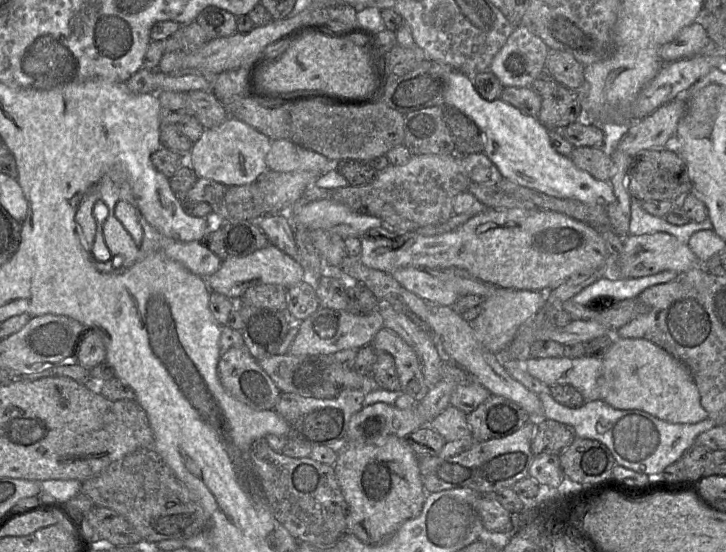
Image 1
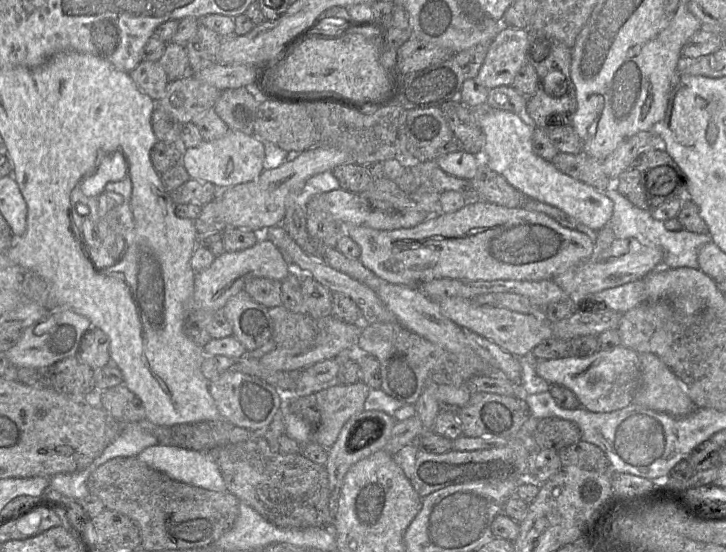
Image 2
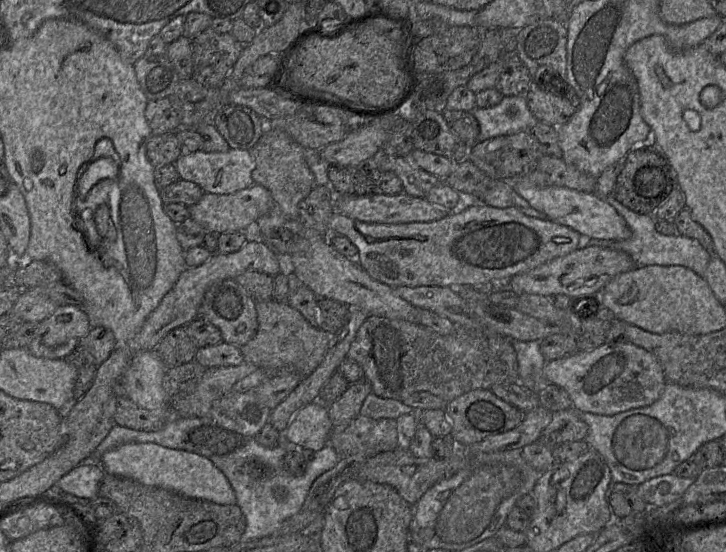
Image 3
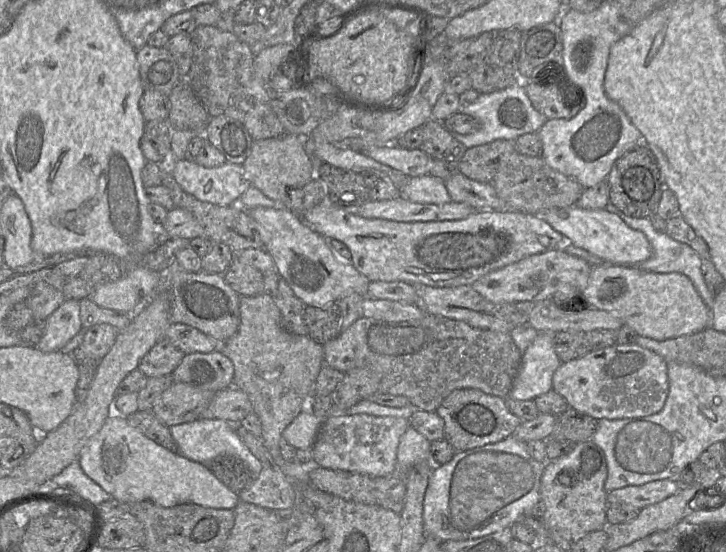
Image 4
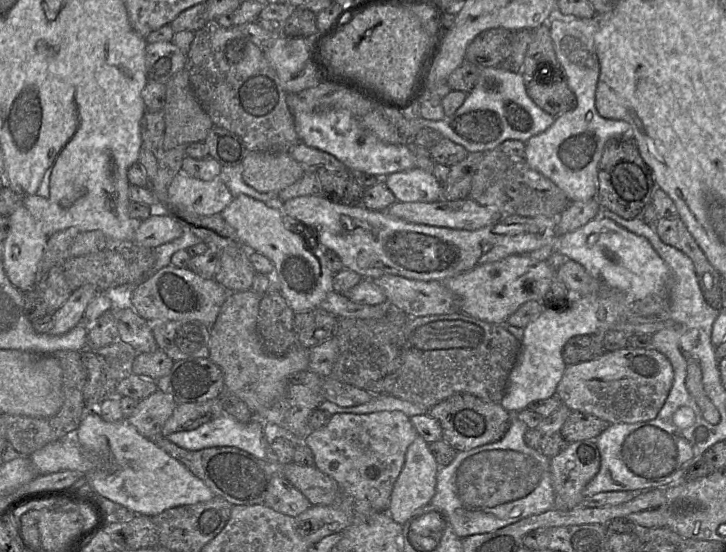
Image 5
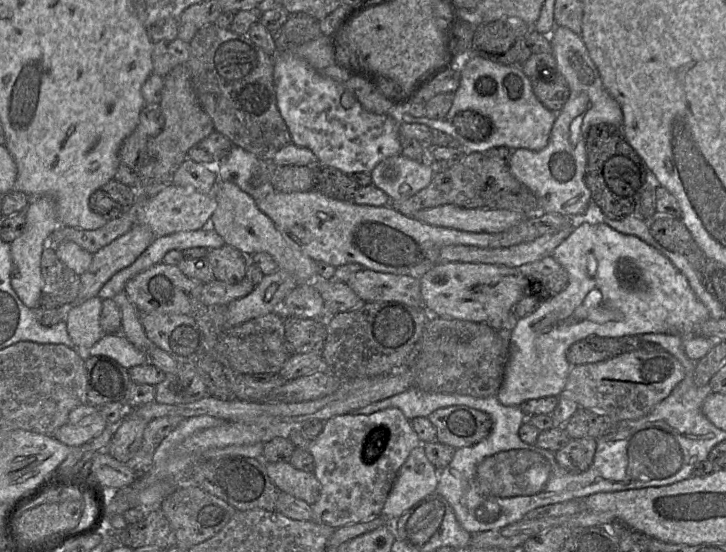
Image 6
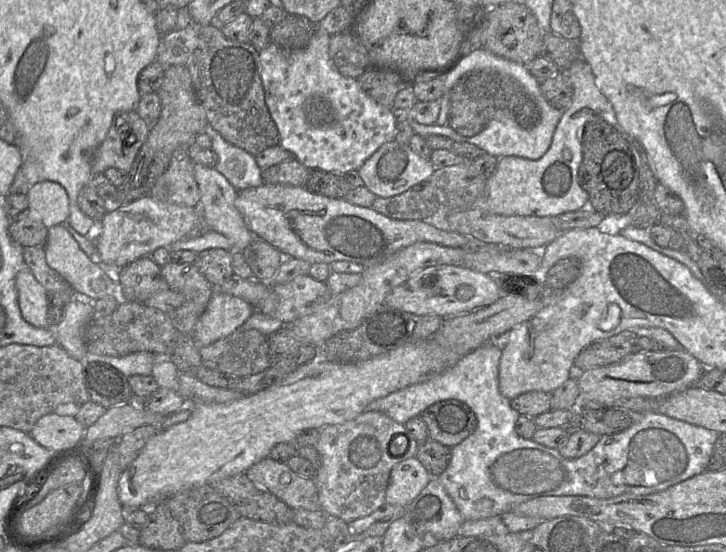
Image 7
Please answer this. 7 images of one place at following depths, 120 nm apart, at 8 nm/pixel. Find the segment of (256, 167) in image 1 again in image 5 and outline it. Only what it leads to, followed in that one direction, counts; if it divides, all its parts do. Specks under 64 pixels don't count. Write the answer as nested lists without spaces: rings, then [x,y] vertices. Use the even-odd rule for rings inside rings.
[[[181,170],[168,186],[167,195],[170,206],[185,208],[202,216],[220,213],[234,197],[220,175],[204,181]]]

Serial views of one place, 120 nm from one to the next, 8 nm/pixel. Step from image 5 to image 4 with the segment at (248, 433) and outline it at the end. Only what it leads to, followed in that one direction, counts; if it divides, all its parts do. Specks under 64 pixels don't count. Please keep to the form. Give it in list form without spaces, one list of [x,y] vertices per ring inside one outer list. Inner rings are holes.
[[[197,419],[192,422],[171,426],[169,429],[173,440],[177,444],[177,454],[190,460],[204,463],[210,462],[219,455],[227,454],[241,459],[249,469],[253,479],[256,479],[262,470],[261,461],[243,443],[232,424],[226,420]]]

